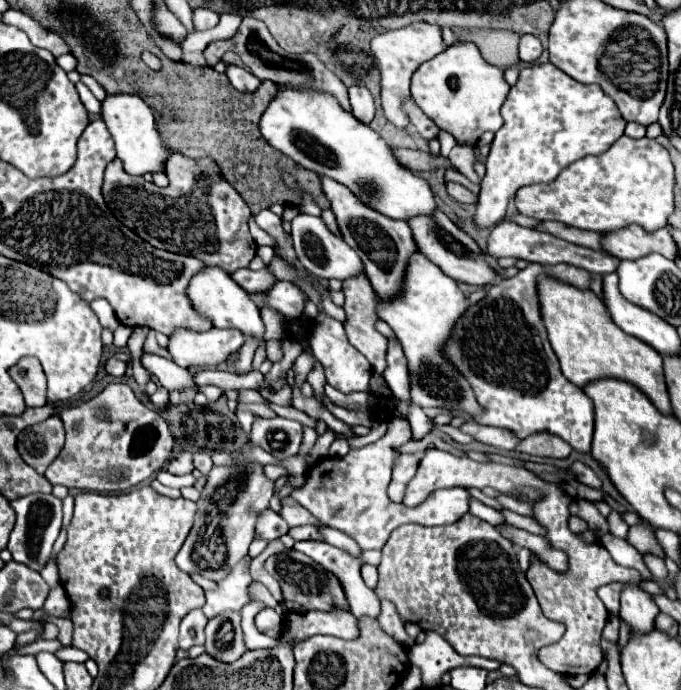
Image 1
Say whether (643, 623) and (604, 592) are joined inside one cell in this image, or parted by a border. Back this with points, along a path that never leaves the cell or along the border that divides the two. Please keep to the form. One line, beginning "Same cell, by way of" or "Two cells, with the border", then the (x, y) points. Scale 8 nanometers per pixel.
Two cells, with the border (618, 616), (620, 610), (620, 595), (626, 588), (626, 583)

